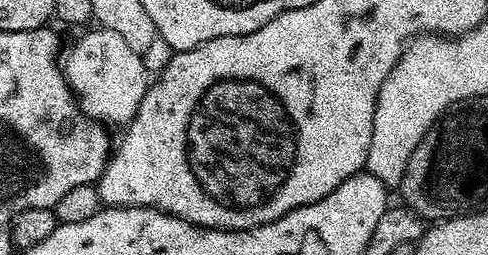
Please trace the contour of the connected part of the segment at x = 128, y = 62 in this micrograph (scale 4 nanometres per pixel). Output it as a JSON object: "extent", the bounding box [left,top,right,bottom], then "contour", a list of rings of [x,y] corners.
{"extent":[60,29,148,128],"contour":[[[87,29],[83,38],[71,44],[67,54],[65,51],[60,62],[62,73],[87,118],[93,118],[110,128],[122,128],[134,119],[136,108],[140,108],[140,100],[144,100],[146,95],[148,73],[142,63],[143,55],[128,48],[128,43],[116,36],[116,32],[93,29]]]}

